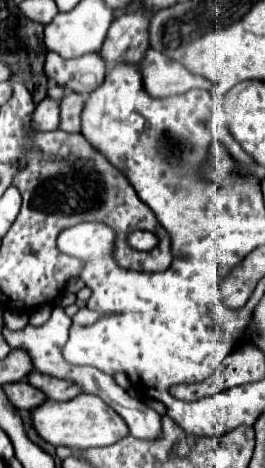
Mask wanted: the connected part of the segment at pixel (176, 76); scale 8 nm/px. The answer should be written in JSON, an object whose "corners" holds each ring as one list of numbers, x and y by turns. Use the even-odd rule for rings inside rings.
{"corners":[[148,49,146,57,138,65,142,65,142,85,146,85,146,93,150,93,150,97,164,99,190,89,212,89,208,79,188,73,178,61,168,59,156,49]]}

